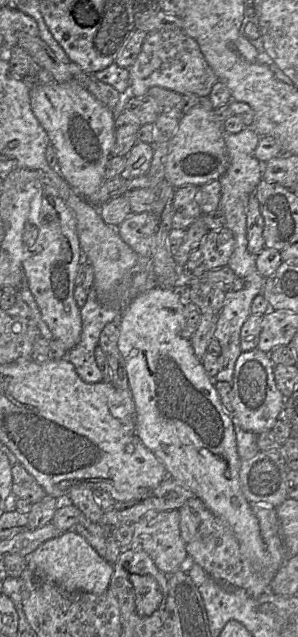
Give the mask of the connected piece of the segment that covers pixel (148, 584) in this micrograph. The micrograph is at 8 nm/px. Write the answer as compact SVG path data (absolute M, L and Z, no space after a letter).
M131 574L129 577L135 592L136 610L140 616L147 617L160 606L163 598L158 582L151 575Z

